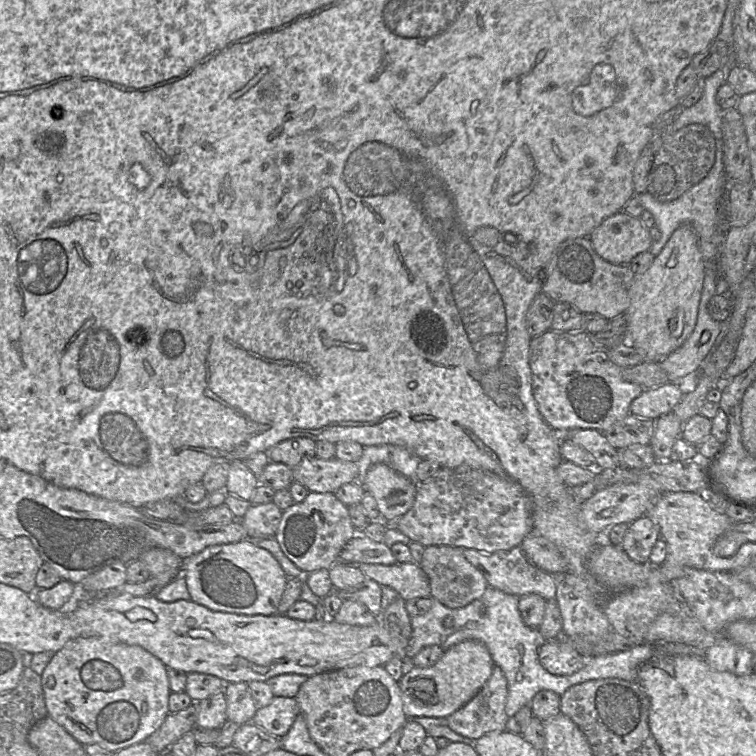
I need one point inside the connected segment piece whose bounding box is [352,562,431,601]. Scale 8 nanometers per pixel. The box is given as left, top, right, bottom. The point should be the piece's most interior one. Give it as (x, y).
(408, 579)

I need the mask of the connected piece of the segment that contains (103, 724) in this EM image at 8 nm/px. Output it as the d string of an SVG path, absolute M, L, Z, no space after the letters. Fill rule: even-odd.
M99 636L77 637L65 643L41 674L41 685L48 716L82 745L97 744L117 752L145 741L164 722L169 711L167 667L139 645L129 645Z

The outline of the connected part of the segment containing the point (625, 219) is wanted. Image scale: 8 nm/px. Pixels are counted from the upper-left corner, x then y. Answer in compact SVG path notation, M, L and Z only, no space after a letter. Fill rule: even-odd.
M621 210L604 219L589 235L595 252L613 264L628 264L652 245L649 229L639 217Z

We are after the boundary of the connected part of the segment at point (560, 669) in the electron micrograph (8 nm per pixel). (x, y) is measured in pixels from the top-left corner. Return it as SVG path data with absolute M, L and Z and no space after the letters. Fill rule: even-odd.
M568 639L546 641L539 650L541 665L552 675L569 676L581 670L586 658L579 654Z

